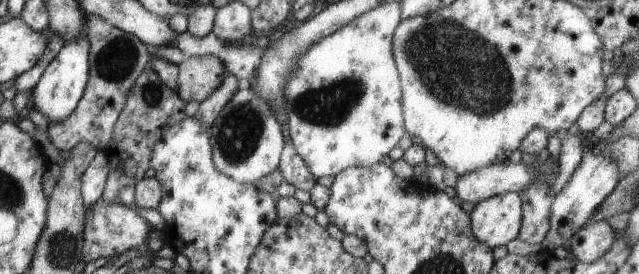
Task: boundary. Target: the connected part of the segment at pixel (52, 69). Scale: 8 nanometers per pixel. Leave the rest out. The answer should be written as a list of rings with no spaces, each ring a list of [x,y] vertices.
[[[79,33],[69,43],[64,43],[55,59],[45,67],[43,75],[31,91],[29,107],[37,109],[48,122],[65,121],[83,97],[91,74],[92,43],[86,33]]]

